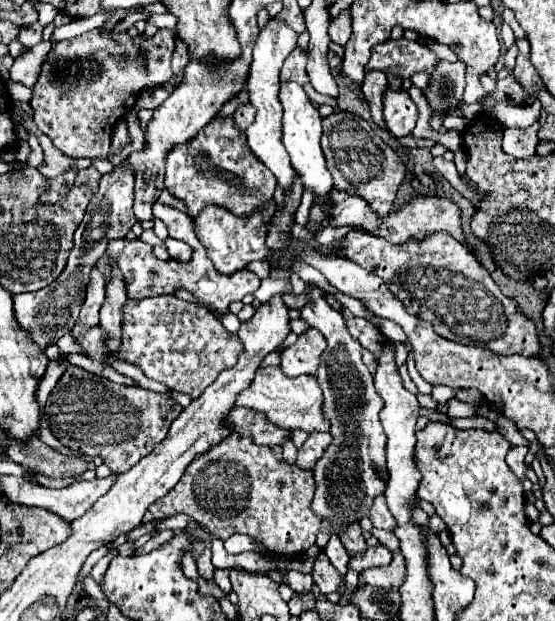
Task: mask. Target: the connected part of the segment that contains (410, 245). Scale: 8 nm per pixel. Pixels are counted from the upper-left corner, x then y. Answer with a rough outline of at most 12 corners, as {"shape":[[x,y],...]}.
{"shape":[[351,231],[377,273],[441,337],[539,353],[533,321],[449,233],[395,245]]}

